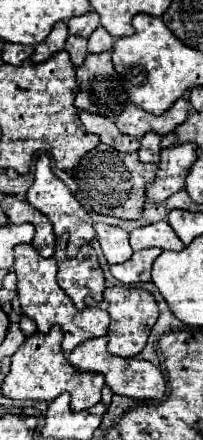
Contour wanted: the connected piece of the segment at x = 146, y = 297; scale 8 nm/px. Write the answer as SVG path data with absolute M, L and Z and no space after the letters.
M111 287L105 289L105 297L101 303L95 303L93 299L87 299L87 305L95 307L99 305L101 309L109 311L111 315L111 325L109 325L109 353L117 355L117 357L135 357L143 351L149 331L155 325L157 317L159 317L159 309L157 309L157 301L153 299L153 295L145 289L135 289L135 287Z

